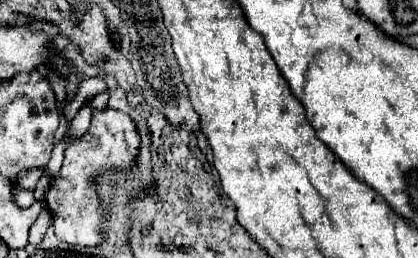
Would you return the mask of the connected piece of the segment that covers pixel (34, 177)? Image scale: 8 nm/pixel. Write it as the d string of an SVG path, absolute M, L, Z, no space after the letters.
M40 168L22 170L22 172L18 174L18 186L24 188L24 190L34 190L34 188L36 188L36 182L38 182L40 176L42 176L42 170L40 170Z

